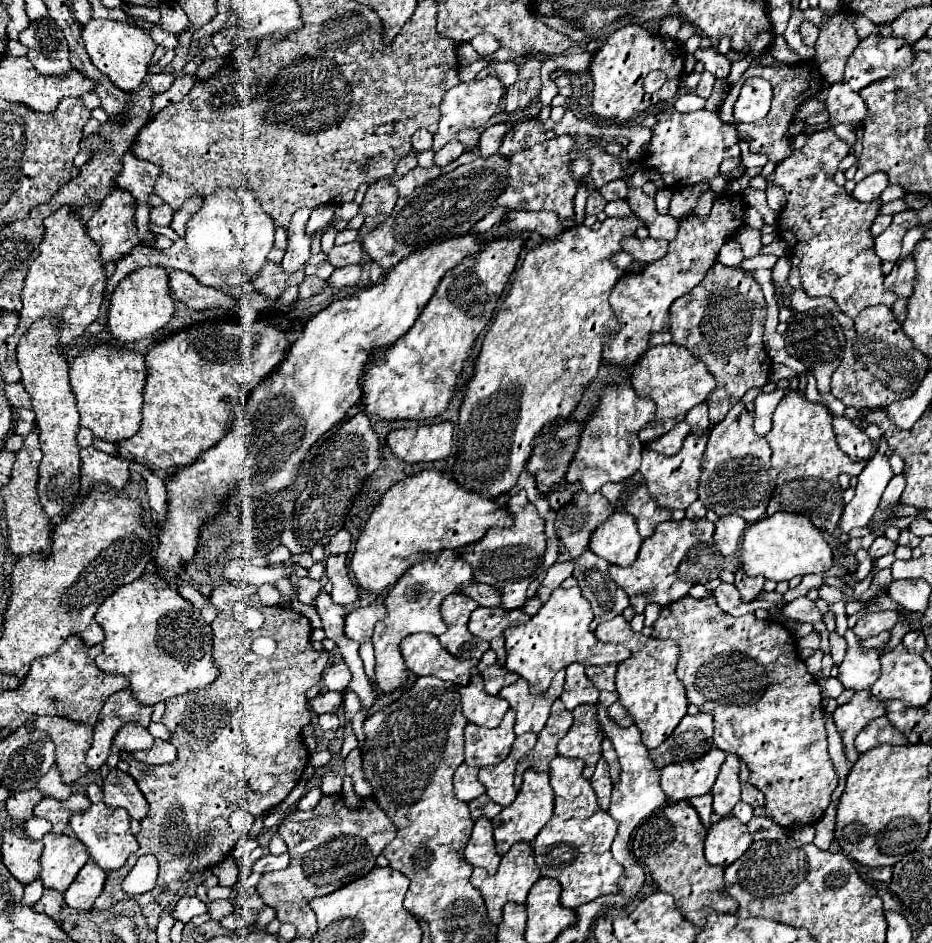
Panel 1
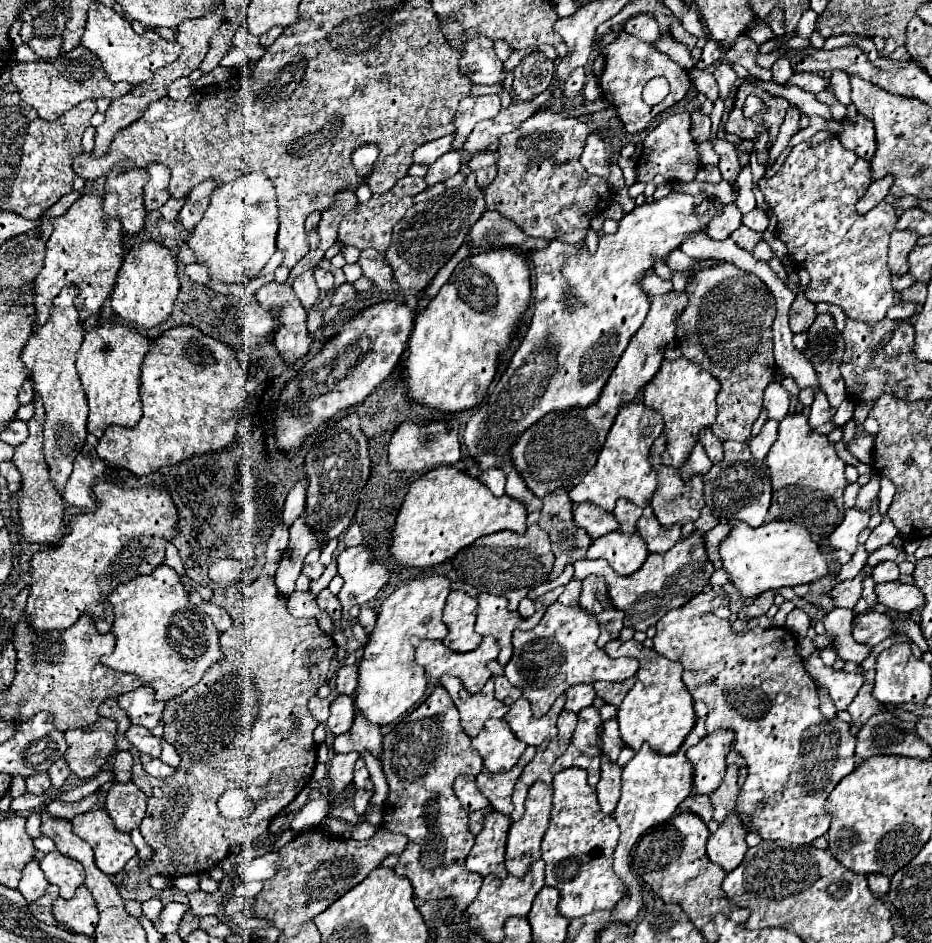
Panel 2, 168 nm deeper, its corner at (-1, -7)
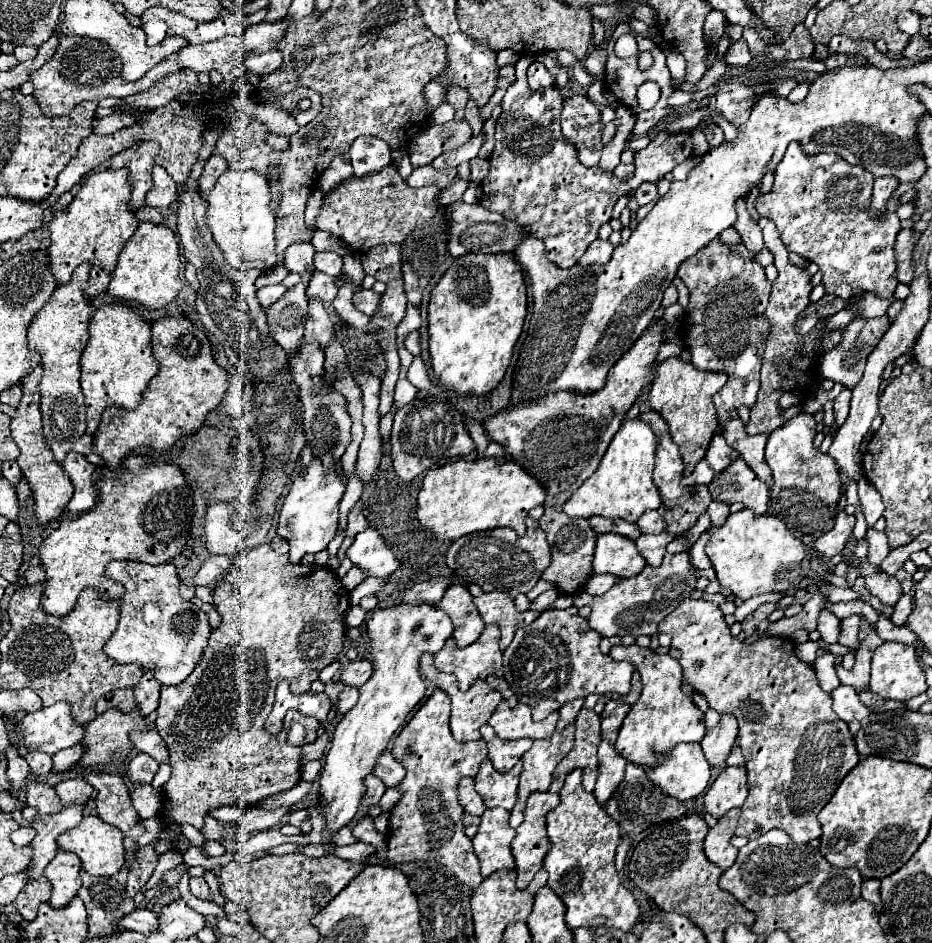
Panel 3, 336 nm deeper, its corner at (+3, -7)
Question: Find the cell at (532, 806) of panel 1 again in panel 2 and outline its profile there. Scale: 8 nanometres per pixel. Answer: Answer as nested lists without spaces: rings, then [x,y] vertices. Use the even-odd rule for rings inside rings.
[[[534,782],[528,790],[528,798],[526,798],[526,812],[518,822],[510,824],[508,830],[508,842],[506,842],[506,870],[514,876],[524,876],[526,868],[530,868],[530,864],[534,860],[540,858],[540,842],[542,836],[548,828],[548,820],[550,820],[550,810],[552,810],[552,786],[544,784],[544,782]]]

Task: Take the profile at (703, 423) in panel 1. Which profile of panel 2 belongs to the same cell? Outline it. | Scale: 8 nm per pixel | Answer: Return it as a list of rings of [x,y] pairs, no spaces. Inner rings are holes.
[[[702,428],[698,434],[698,440],[702,442],[702,446],[706,448],[708,458],[716,464],[722,460],[722,440],[718,440],[710,428]]]

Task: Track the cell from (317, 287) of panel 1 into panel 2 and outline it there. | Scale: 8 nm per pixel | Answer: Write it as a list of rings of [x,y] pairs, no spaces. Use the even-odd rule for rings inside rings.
[[[342,284],[342,286],[338,286],[338,288],[334,288],[334,290],[330,290],[332,292],[332,304],[336,304],[336,306],[340,306],[340,304],[344,304],[344,302],[348,302],[348,300],[352,300],[354,296],[356,296],[356,290],[352,288],[352,284]]]

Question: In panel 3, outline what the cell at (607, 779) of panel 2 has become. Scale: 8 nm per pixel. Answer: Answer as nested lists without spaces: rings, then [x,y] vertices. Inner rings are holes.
[[[608,740],[600,742],[598,760],[600,760],[600,766],[598,766],[598,780],[596,780],[594,796],[596,796],[598,804],[606,804],[606,800],[610,798],[610,794],[614,792],[614,788],[624,778],[626,760],[616,754],[614,746]]]

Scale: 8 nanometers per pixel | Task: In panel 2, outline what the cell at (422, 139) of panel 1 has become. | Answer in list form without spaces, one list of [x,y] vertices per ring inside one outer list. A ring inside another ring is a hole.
[[[444,136],[444,138],[438,138],[434,142],[422,144],[420,148],[414,150],[414,162],[416,164],[428,164],[428,166],[434,164],[436,158],[450,152],[450,142],[452,142],[452,136]]]

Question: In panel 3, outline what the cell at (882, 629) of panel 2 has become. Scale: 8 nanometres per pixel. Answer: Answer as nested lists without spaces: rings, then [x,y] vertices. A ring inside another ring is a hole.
[[[848,616],[842,620],[842,630],[840,630],[840,638],[838,644],[854,648],[858,646],[858,626],[862,626],[862,616]]]

